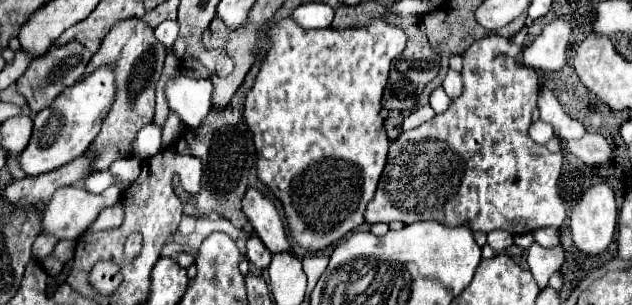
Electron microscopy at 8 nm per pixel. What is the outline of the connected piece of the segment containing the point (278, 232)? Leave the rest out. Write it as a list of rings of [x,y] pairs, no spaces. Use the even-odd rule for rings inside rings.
[[[249,188],[243,198],[243,212],[249,218],[253,230],[263,240],[263,244],[273,254],[291,252],[293,244],[289,242],[283,222],[269,198],[265,198],[259,190]]]

